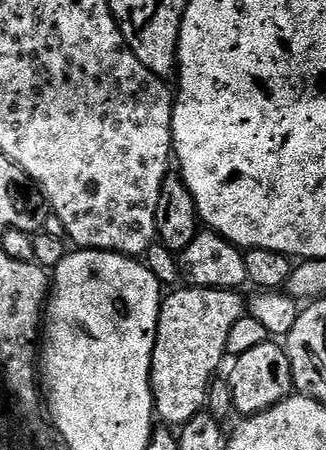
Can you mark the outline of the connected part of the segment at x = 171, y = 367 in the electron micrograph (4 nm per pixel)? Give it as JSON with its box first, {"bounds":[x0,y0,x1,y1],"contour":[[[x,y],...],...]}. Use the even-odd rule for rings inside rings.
{"bounds":[150,285,244,429],"contour":[[[189,285],[183,288],[183,291],[171,290],[163,298],[150,370],[157,418],[174,429],[203,414],[211,384],[219,374],[222,359],[227,358],[228,333],[244,314],[244,299],[242,303],[237,290],[221,291]]]}

